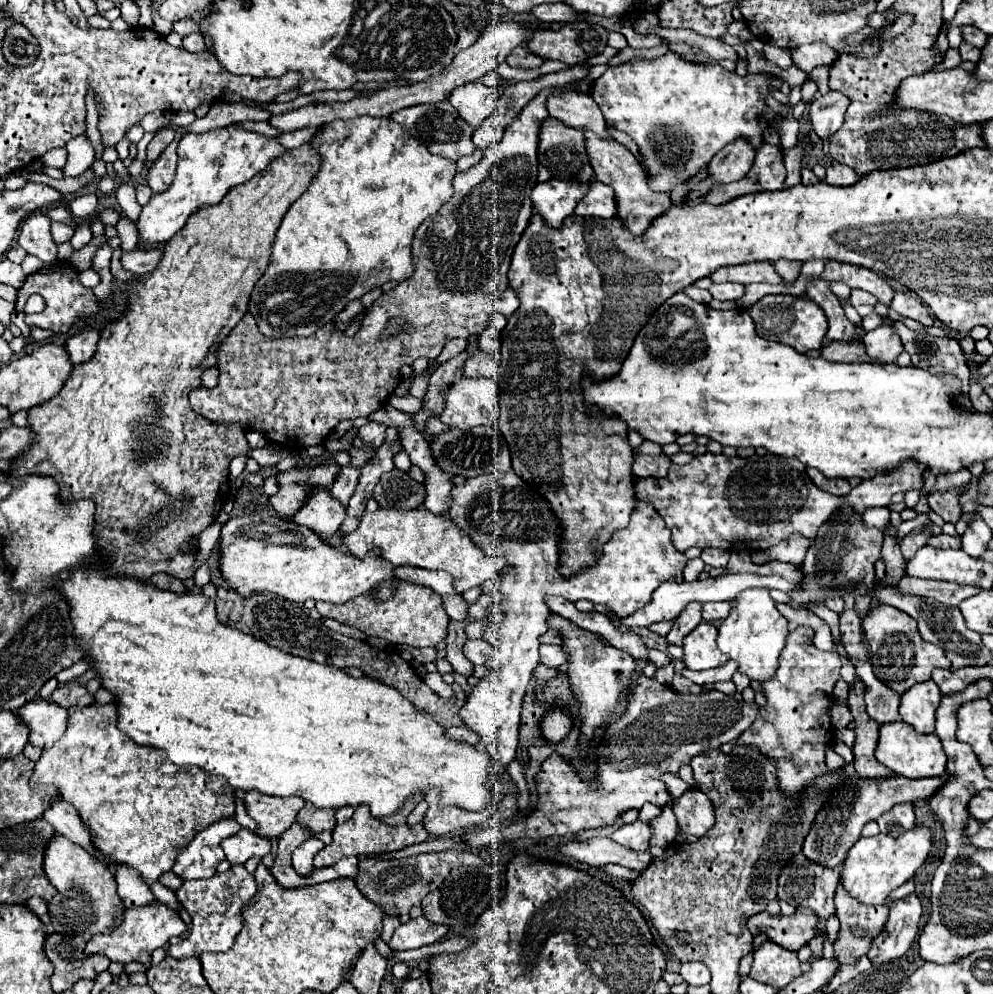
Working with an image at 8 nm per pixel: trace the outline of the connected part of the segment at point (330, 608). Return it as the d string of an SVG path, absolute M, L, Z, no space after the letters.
M393 580L393 596L389 600L375 600L371 594L363 594L345 604L329 604L317 602L315 606L321 616L333 618L341 624L353 626L361 630L365 636L377 636L389 640L391 644L407 644L413 648L437 646L447 636L449 616L443 608L443 600L437 592L427 586L409 582L409 580Z

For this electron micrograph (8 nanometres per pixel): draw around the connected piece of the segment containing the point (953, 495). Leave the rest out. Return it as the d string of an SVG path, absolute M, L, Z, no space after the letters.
M965 488L957 490L945 490L945 492L933 492L929 496L929 506L935 514L939 514L945 522L957 524L961 518L961 504L959 498L965 492Z

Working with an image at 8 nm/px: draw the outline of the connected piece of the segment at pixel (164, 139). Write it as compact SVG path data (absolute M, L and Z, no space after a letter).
M163 126L163 128L155 134L155 138L151 140L151 144L147 146L147 162L155 162L157 156L173 142L173 138L175 138L175 132L171 130L171 126Z

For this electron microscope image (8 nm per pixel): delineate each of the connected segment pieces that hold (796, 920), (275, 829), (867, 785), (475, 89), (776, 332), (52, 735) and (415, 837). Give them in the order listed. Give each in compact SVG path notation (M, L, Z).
M797 908L793 916L771 916L769 912L755 914L751 922L747 924L753 934L767 934L769 940L775 944L787 948L787 950L801 950L807 946L815 936L823 936L823 930L819 926L819 918L809 908Z
M249 790L243 796L247 814L259 824L259 836L271 838L281 836L285 830L291 828L291 824L297 820L299 810L303 808L303 798L277 798L267 796L257 790Z
M849 774L847 780L833 790L831 798L817 812L811 832L803 842L803 854L807 854L807 858L811 858L813 862L819 862L821 866L827 866L827 868L839 866L847 856L847 852L851 850L851 846L861 836L861 830L869 820L877 820L883 812L891 810L891 806L899 802L913 802L915 798L927 800L945 782L947 782L947 774L937 778L917 778L917 780L909 780L897 774L889 778L873 778L873 780L863 780L857 774L853 774L853 780L851 780L851 774Z
M477 80L455 88L449 96L449 102L457 108L463 120L477 128L493 112L493 108L497 106L497 98L497 88L489 88L483 80Z
M763 296L753 304L753 308L749 308L749 314L757 326L757 334L767 340L793 346L801 354L819 350L819 346L823 346L827 318L823 318L823 312L811 300L803 300L799 296Z
M31 700L15 714L29 728L29 744L47 748L65 734L67 710L49 700Z
M361 804L355 808L355 814L337 824L333 828L333 842L329 846L325 846L323 850L319 850L319 854L315 856L315 868L325 868L325 866L333 866L335 862L339 862L341 858L347 856L363 856L363 854L387 854L387 852L395 852L401 850L405 846L417 844L417 842L425 842L429 840L429 832L423 828L423 824L401 824L401 826L387 826L383 820L373 818L369 812L367 804Z

